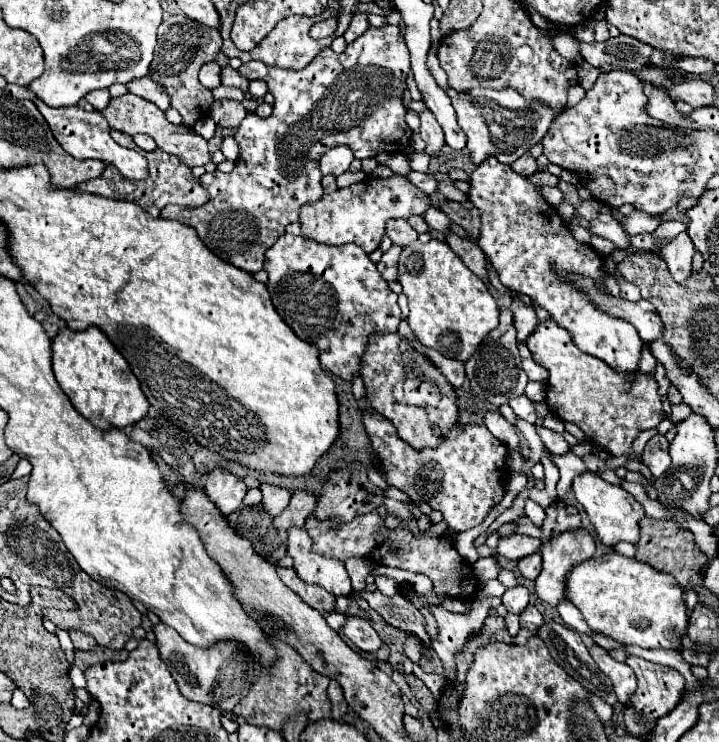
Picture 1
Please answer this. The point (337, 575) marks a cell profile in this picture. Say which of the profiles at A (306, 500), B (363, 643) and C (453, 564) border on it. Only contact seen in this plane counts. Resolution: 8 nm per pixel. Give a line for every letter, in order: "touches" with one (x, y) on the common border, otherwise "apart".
A: touches (294, 526)
B: apart
C: touches (317, 551)

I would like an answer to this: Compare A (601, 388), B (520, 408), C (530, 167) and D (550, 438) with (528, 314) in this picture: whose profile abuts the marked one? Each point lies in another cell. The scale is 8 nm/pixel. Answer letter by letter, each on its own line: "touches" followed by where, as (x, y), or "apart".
A: touches (531, 332)
B: apart
C: apart
D: apart

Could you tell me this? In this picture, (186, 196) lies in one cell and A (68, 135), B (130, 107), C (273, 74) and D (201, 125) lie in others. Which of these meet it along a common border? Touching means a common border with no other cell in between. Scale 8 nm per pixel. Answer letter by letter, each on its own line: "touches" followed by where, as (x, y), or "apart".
A: touches (132, 149)
B: touches (176, 156)
C: touches (188, 206)
D: apart

